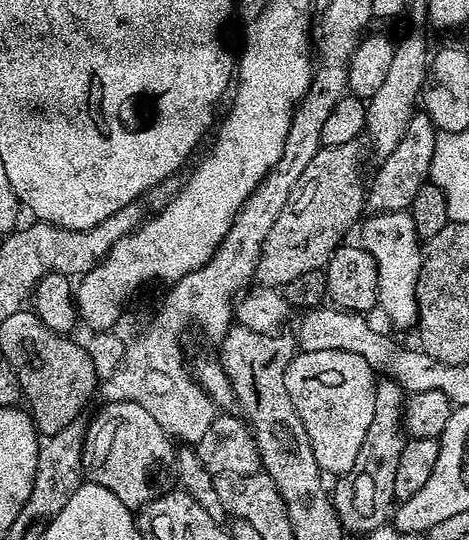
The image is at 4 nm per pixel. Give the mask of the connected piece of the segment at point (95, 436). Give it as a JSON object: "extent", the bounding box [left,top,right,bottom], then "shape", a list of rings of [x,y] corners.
{"extent":[82,402,175,508],"shape":[[[103,402],[101,406],[102,412],[86,427],[85,454],[82,457],[85,478],[116,493],[126,507],[145,508],[156,494],[155,488],[150,488],[150,478],[160,474],[162,466],[175,466],[175,444],[148,409],[135,403]]]}

